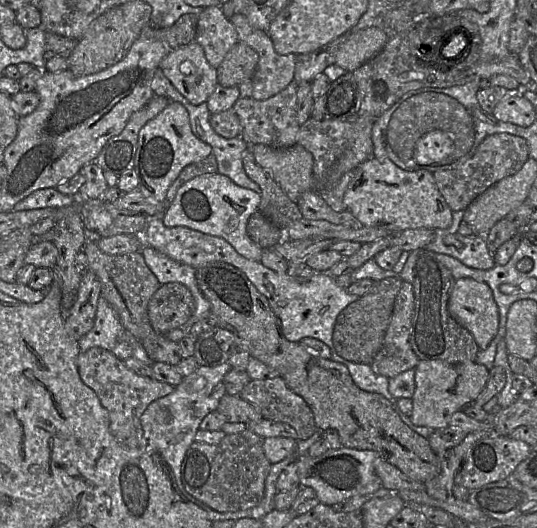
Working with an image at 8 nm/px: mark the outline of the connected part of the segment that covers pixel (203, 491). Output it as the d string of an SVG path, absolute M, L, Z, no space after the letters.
M246 429L237 434L225 435L217 444L194 441L188 449L181 466L181 480L185 491L216 512L237 512L258 506L264 498L265 482L271 465L264 449L264 439Z

